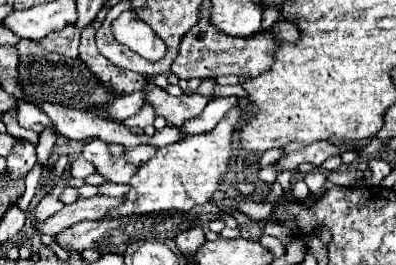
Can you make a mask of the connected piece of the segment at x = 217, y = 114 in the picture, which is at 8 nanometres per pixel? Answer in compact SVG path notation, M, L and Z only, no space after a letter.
M216 97L216 99L210 99L210 103L202 111L202 115L198 115L196 119L190 119L188 123L184 123L182 129L186 133L190 133L190 135L212 131L212 127L216 127L224 119L224 115L236 105L238 105L238 97Z

